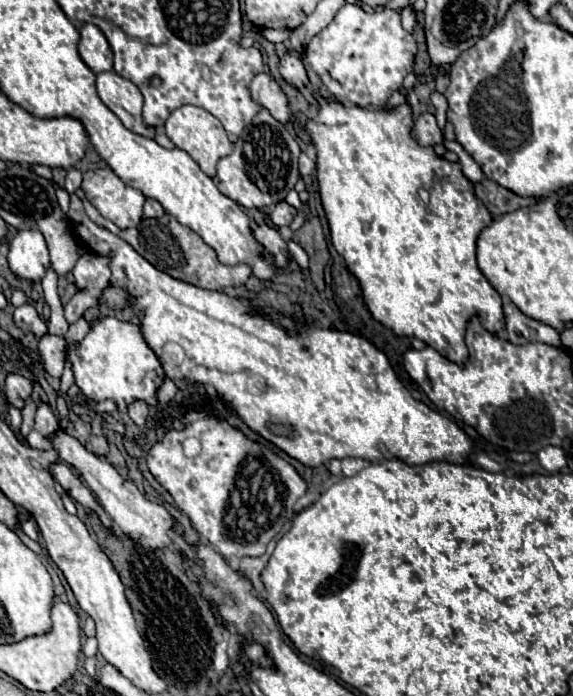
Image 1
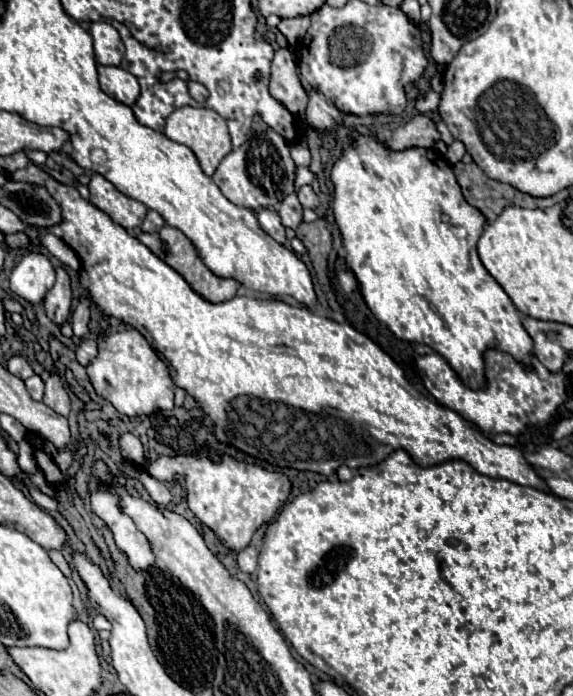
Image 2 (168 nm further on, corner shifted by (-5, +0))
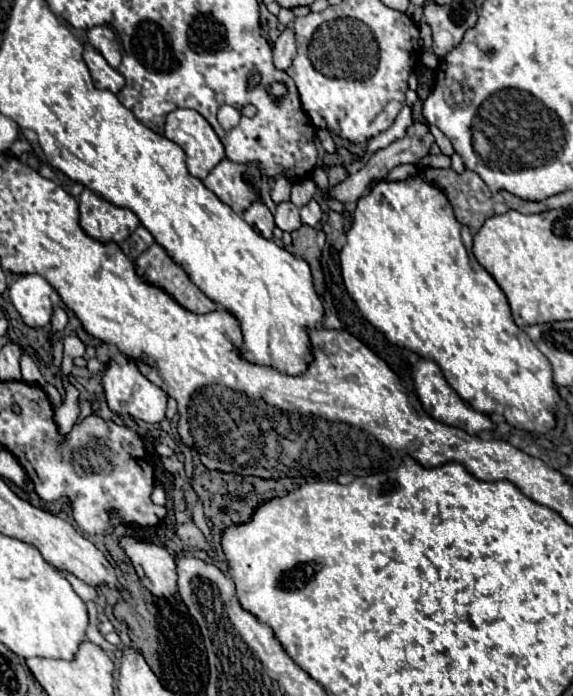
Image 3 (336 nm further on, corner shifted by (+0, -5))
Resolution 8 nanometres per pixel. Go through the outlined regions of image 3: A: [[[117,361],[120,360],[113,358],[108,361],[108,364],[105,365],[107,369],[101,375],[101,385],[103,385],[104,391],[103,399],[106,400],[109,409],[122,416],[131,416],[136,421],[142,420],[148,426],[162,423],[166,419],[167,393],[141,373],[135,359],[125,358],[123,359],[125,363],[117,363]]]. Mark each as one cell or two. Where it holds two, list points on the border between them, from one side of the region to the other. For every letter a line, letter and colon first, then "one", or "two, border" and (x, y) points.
A: one

